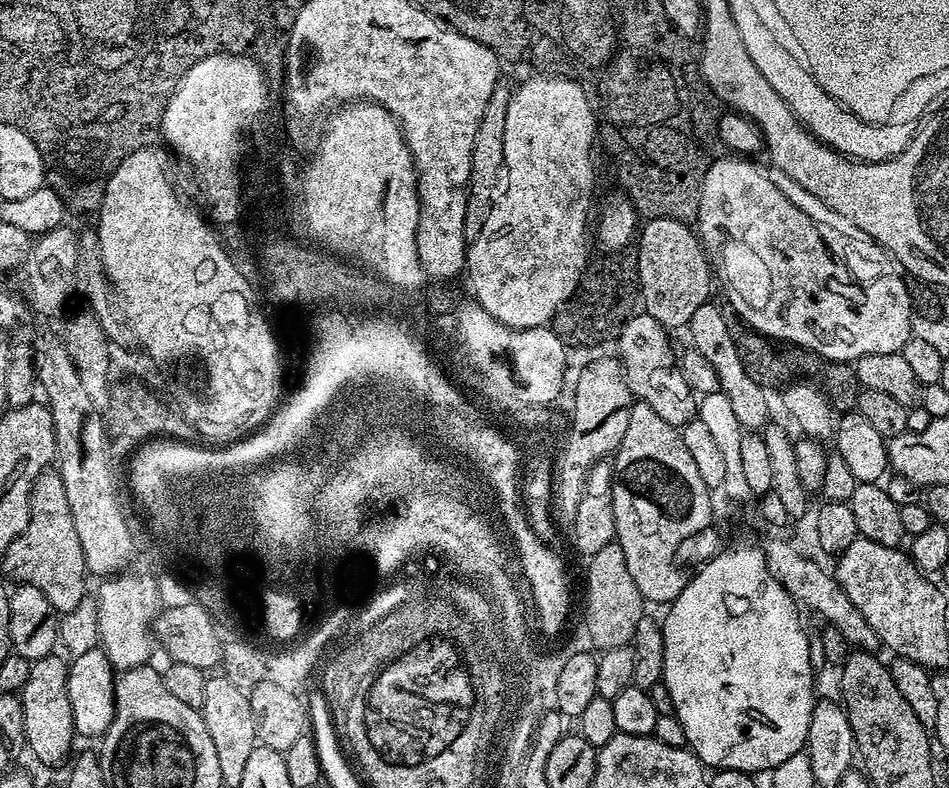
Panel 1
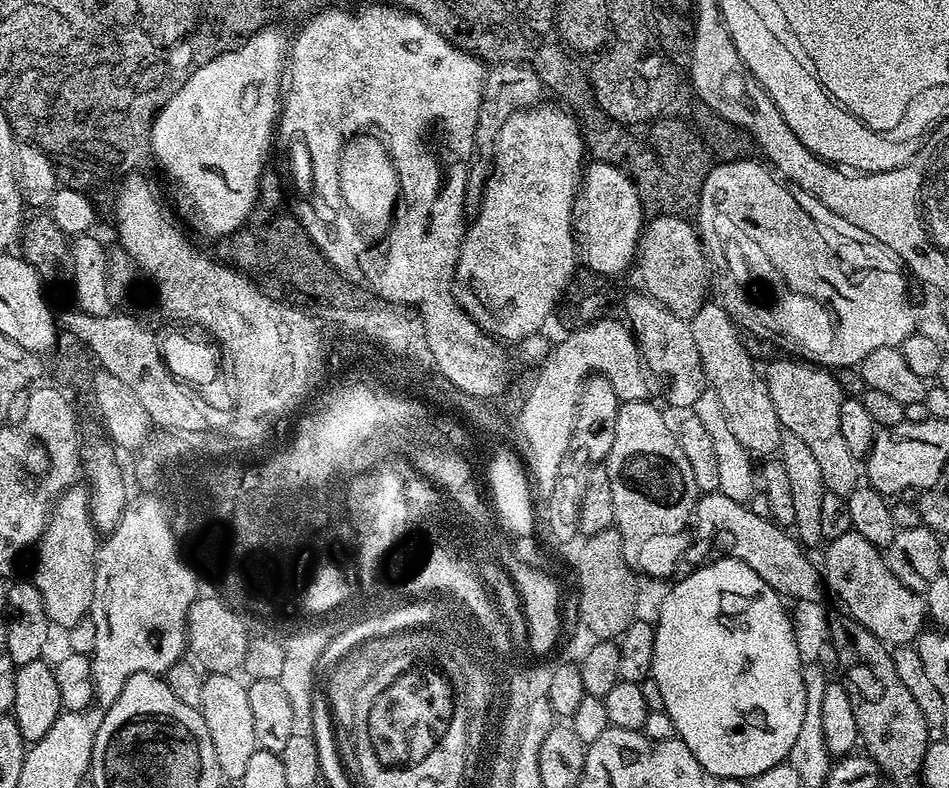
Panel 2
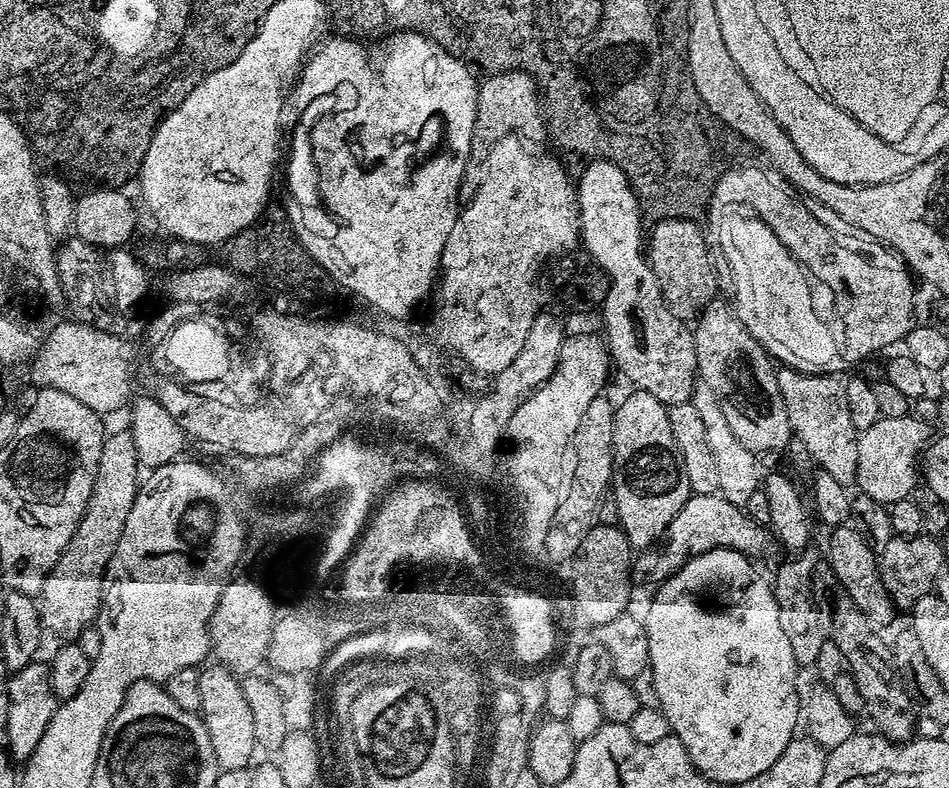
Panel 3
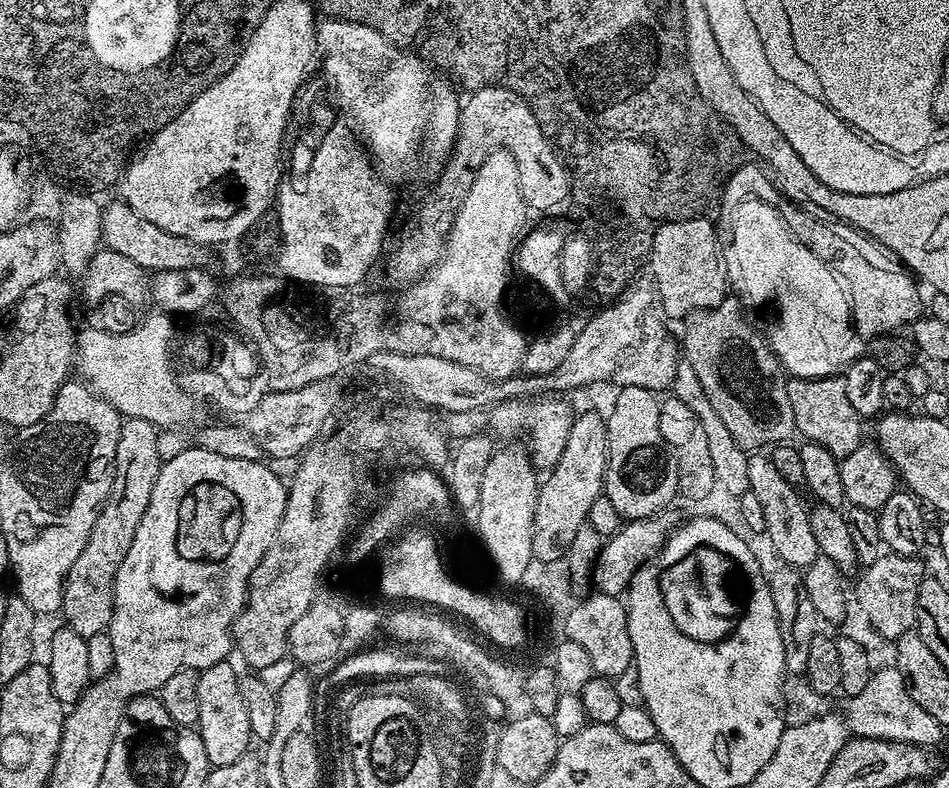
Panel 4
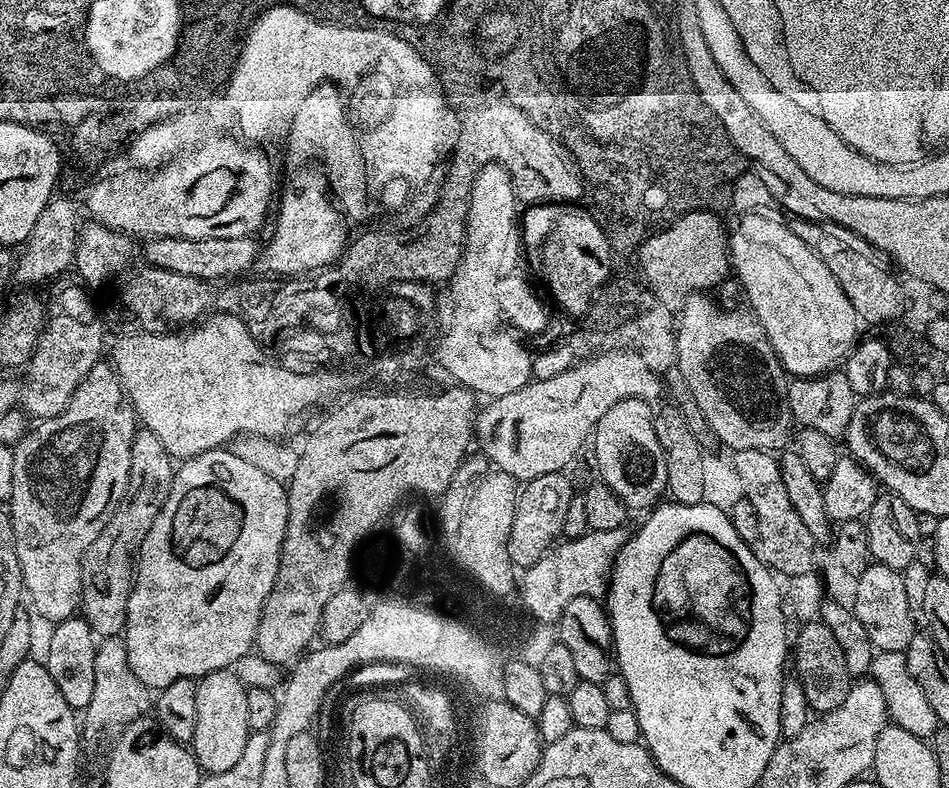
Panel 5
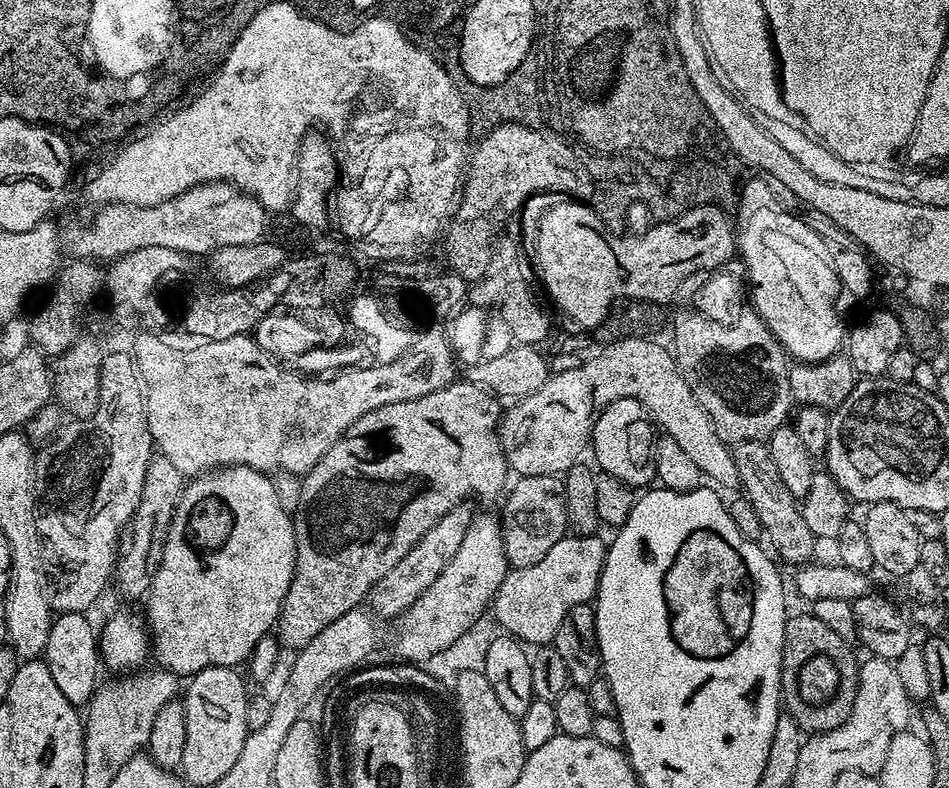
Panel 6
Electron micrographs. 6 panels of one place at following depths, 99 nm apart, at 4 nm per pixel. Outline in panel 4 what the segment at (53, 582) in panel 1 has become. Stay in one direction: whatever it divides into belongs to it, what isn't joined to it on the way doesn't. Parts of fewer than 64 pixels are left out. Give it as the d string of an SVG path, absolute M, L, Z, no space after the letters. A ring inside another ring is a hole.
M129 416L121 423L112 495L101 508L94 522L94 530L90 530L86 546L82 546L82 552L78 554L78 558L74 558L74 564L70 566L64 579L63 623L72 628L74 634L82 634L87 638L108 630L108 623L112 617L112 583L116 577L116 569L122 562L130 542L134 540L134 530L138 530L138 522L142 522L142 514L146 512L146 506L150 504L150 494L154 494L154 482L160 473L162 461L156 446L157 435L156 425L146 422L146 418Z

